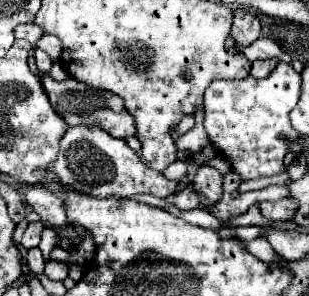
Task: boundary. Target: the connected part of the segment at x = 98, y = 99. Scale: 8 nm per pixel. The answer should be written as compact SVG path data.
M41 75L45 93L49 95L49 101L53 105L53 109L65 119L65 123L69 127L75 125L87 125L87 127L101 127L105 129L109 135L119 137L119 139L127 139L127 137L135 137L137 135L137 127L133 121L133 115L127 111L123 99L119 95L113 95L111 91L101 91L101 89L93 89L73 77L65 79L65 81L55 81L49 75Z

